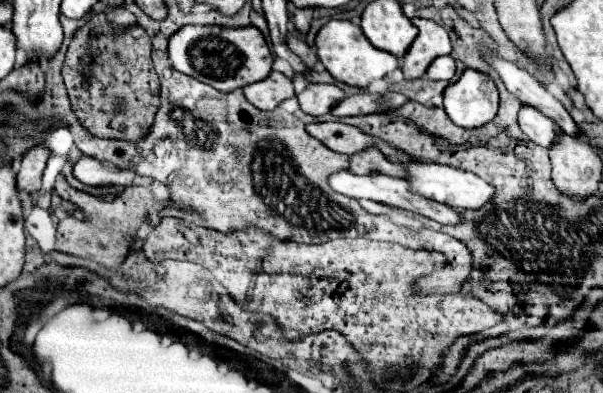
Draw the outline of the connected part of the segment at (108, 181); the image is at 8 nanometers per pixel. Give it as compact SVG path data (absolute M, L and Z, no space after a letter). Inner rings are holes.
M83 157L75 163L75 177L79 181L83 181L89 187L97 187L97 185L121 185L121 187L129 187L133 183L135 173L133 171L109 171L103 169L95 159L91 157Z

